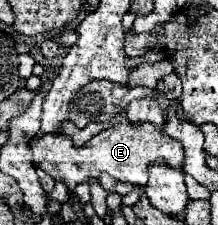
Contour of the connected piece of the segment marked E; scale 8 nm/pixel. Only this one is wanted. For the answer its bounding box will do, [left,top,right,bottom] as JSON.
[28,120,184,190]

